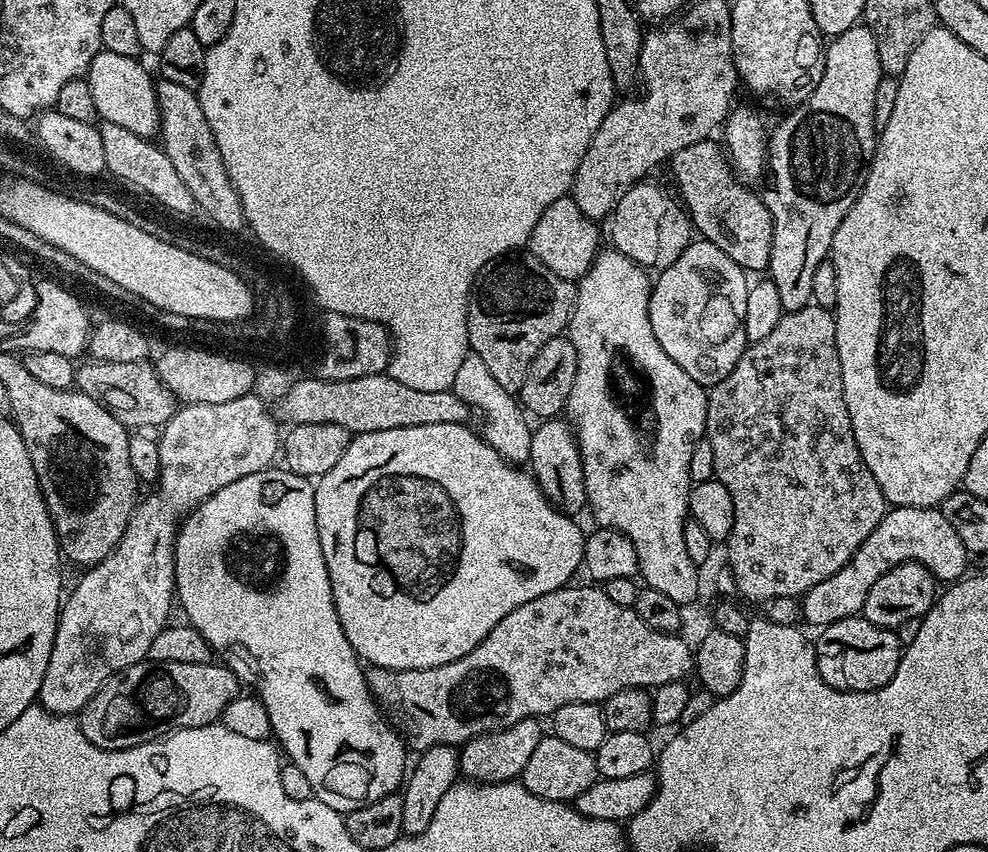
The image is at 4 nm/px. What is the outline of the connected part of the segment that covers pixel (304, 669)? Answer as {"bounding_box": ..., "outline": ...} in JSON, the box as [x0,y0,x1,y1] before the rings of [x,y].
{"bounding_box":[175,466,406,814],"outline":[[[269,466],[254,474],[246,474],[246,478],[238,478],[238,482],[230,482],[230,486],[222,486],[222,490],[214,493],[209,500],[203,500],[195,512],[191,513],[181,524],[176,533],[176,590],[175,599],[184,607],[187,623],[196,628],[206,638],[213,653],[225,656],[227,667],[232,669],[237,680],[245,685],[253,684],[255,695],[266,706],[266,714],[270,718],[272,736],[275,743],[282,749],[283,755],[310,781],[312,795],[330,806],[335,812],[347,814],[365,808],[370,802],[378,802],[378,798],[399,793],[406,780],[406,764],[404,768],[404,752],[406,744],[395,728],[388,723],[380,706],[368,689],[368,679],[358,659],[356,651],[350,646],[342,626],[338,622],[336,607],[332,601],[332,587],[326,570],[326,562],[322,558],[322,546],[318,542],[318,526],[316,525],[316,490],[313,481],[307,476],[299,476],[288,471],[287,467]]]}

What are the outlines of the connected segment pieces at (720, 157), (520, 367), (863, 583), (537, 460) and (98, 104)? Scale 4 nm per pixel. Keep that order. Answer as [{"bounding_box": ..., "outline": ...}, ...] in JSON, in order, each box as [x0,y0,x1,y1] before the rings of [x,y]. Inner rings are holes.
[{"bounding_box":[670,139,774,273],"outline":[[[715,139],[699,140],[690,146],[682,146],[672,155],[670,167],[672,167],[672,180],[676,183],[676,188],[680,191],[679,199],[686,209],[691,219],[692,227],[703,239],[708,240],[722,254],[734,258],[738,266],[744,269],[745,273],[763,273],[770,262],[770,250],[772,249],[772,239],[774,238],[774,226],[772,225],[772,215],[766,207],[763,199],[751,192],[747,183],[741,182],[736,173],[732,171],[732,165],[726,155],[725,149],[719,143],[715,144]]]},{"bounding_box":[468,254,576,393],"outline":[[[509,254],[492,260],[472,281],[472,292],[468,296],[468,347],[471,352],[478,354],[478,358],[482,358],[482,362],[486,362],[490,375],[494,377],[494,382],[498,382],[498,386],[502,386],[502,390],[519,393],[526,370],[538,350],[567,329],[574,301],[576,290],[573,281],[563,280],[532,255]]]},{"bounding_box":[799,507,970,630],"outline":[[[889,507],[882,522],[878,522],[874,534],[870,534],[870,538],[866,538],[866,542],[858,546],[850,562],[846,562],[842,570],[830,574],[809,592],[804,593],[799,601],[803,623],[813,624],[816,630],[823,630],[839,620],[861,615],[866,594],[870,594],[870,586],[874,586],[874,582],[878,582],[878,578],[882,578],[886,570],[911,560],[926,566],[940,582],[955,582],[969,571],[970,554],[962,538],[958,538],[958,530],[954,530],[954,526],[946,522],[939,507]]]},{"bounding_box":[526,418,588,514],"outline":[[[548,418],[537,424],[540,425],[535,425],[530,442],[530,454],[526,461],[532,477],[552,507],[560,509],[565,514],[585,511],[588,502],[586,482],[580,461],[580,450],[574,439],[571,423],[562,418]]]},{"bounding_box":[86,50,160,137],"outline":[[[103,50],[90,62],[86,79],[94,94],[96,115],[103,123],[123,126],[139,136],[155,137],[160,130],[160,107],[156,97],[157,81],[135,56]]]}]

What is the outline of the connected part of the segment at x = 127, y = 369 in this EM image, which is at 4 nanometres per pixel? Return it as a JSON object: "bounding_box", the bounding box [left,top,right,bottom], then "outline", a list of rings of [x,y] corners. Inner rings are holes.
{"bounding_box":[75,362,178,430],"outline":[[[87,362],[75,369],[75,387],[90,398],[94,398],[103,408],[111,410],[129,430],[159,429],[173,416],[178,407],[176,395],[160,381],[160,375],[151,363],[138,362]]]}

